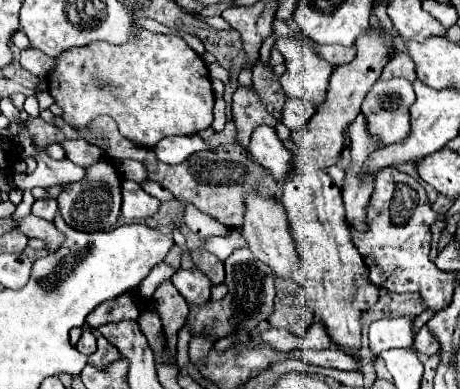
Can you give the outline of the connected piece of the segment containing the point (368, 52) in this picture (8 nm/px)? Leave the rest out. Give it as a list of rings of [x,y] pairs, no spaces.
[[[367,28],[367,32],[357,36],[355,46],[355,58],[349,64],[337,66],[333,70],[325,104],[313,114],[305,128],[293,134],[295,142],[299,144],[299,152],[293,154],[293,172],[283,182],[281,202],[287,210],[293,240],[297,244],[297,254],[301,262],[297,282],[307,294],[307,306],[323,322],[331,342],[351,356],[359,358],[357,352],[361,348],[363,330],[361,314],[379,300],[379,290],[367,280],[365,262],[361,260],[349,236],[341,190],[327,174],[327,168],[337,164],[341,152],[349,146],[349,124],[353,124],[353,120],[357,118],[365,94],[379,80],[383,66],[389,62],[393,38],[383,34],[381,28]]]

